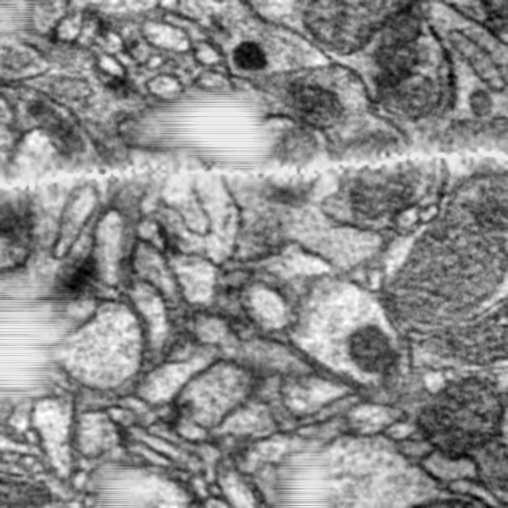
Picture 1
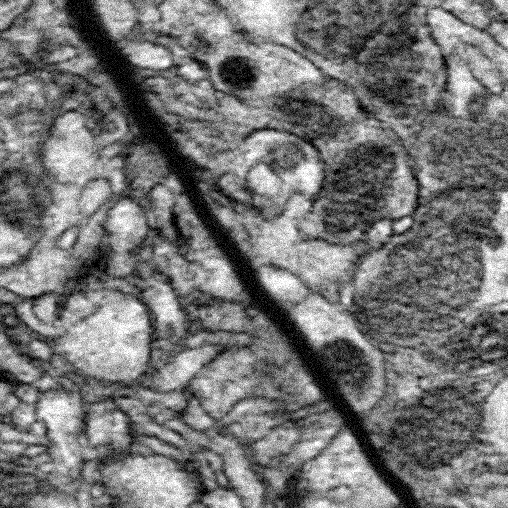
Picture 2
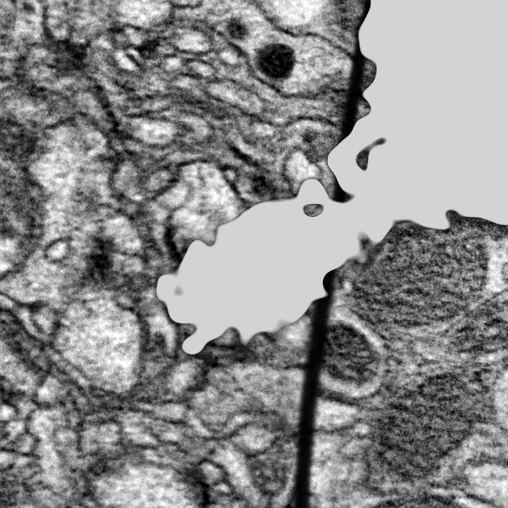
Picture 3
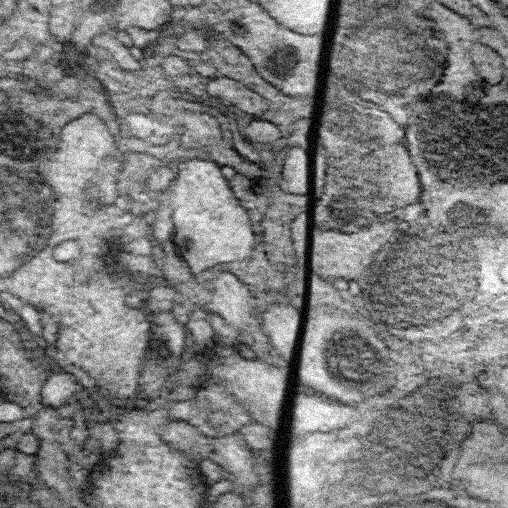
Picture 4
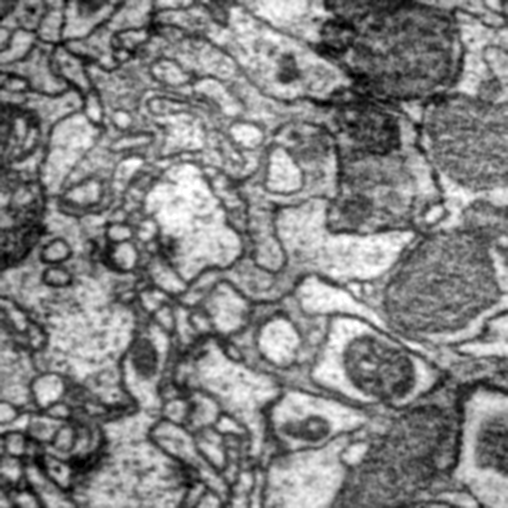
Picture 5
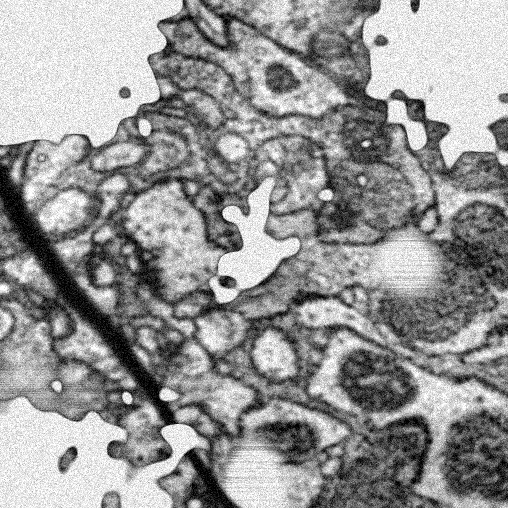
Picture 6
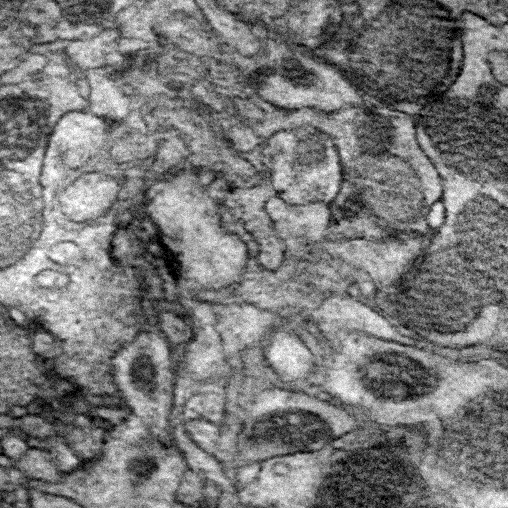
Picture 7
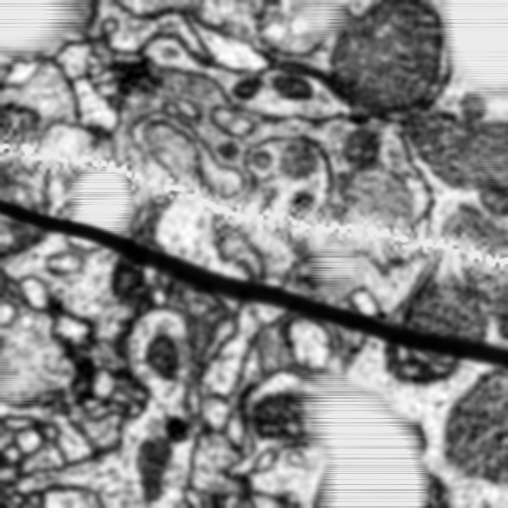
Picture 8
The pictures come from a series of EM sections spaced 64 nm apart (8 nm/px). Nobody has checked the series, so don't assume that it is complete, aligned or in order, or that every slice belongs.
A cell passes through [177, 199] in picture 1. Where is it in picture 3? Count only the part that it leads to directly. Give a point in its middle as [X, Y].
[161, 207]

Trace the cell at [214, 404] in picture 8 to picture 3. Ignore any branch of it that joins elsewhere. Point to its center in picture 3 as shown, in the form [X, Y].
[239, 473]

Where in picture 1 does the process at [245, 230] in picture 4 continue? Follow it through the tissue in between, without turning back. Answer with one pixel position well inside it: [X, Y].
[218, 247]

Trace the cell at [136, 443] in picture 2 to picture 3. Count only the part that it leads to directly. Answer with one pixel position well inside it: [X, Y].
[186, 461]

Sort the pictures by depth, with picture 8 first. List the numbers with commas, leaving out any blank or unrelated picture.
8, 7, 6, 5, 4, 3, 2, 1

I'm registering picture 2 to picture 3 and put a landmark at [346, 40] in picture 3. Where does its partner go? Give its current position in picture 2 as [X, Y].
[312, 49]

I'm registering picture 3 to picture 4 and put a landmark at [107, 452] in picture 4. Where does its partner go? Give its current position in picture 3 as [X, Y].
[103, 453]

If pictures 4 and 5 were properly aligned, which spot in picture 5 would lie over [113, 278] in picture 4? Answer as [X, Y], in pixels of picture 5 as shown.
[98, 278]

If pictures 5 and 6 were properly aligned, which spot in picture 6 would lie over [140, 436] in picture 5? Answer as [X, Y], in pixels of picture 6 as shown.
[154, 424]

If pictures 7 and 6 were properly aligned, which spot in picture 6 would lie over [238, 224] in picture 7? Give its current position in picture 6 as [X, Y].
[223, 237]

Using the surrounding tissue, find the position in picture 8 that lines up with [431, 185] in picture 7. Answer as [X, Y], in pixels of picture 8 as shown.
[417, 198]

